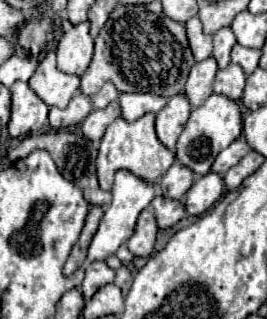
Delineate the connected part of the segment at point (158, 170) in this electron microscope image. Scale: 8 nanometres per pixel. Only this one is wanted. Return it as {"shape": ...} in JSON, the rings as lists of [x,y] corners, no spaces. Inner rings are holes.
{"shape":[[[145,114],[141,116],[137,122],[127,124],[123,118],[117,118],[105,132],[103,140],[101,140],[101,148],[99,148],[99,156],[97,156],[97,176],[99,176],[99,186],[103,190],[111,190],[113,186],[113,176],[117,170],[125,168],[131,170],[133,174],[155,182],[161,174],[165,174],[165,170],[173,164],[175,154],[171,150],[167,150],[165,146],[161,146],[161,142],[157,140],[155,134],[155,114]]]}

